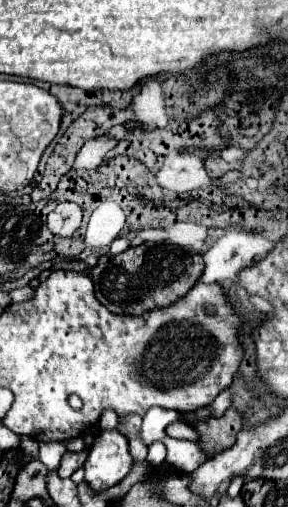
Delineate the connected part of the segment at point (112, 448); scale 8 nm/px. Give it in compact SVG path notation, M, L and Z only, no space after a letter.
M103 431L97 435L87 461L85 469L85 483L93 491L105 491L117 485L133 465L133 457L129 453L127 439L119 431Z

